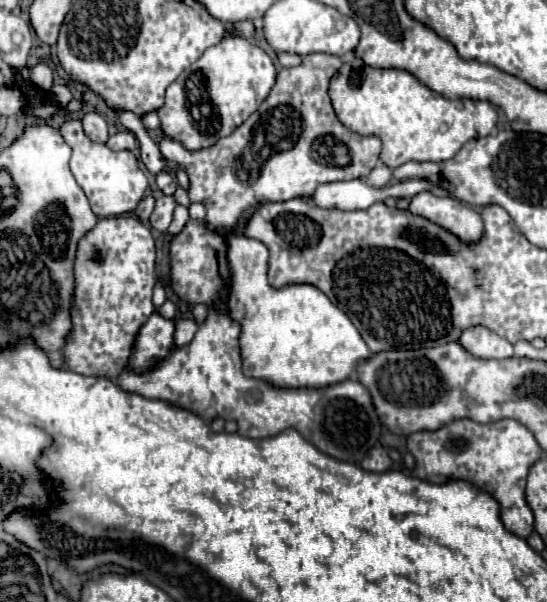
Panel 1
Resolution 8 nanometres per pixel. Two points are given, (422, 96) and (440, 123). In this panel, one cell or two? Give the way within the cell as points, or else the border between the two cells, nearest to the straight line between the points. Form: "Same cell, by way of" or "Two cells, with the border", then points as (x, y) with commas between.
Same cell, by way of (426, 112)

